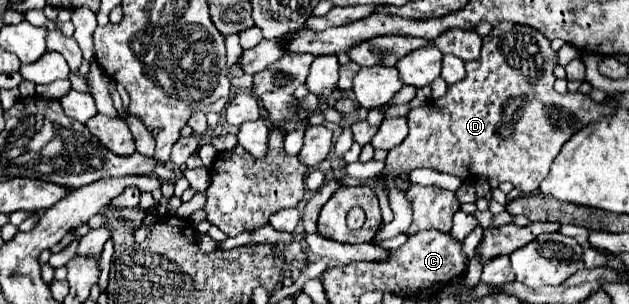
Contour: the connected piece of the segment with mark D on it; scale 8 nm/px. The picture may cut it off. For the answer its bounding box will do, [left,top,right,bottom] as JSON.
[377,21,611,239]

